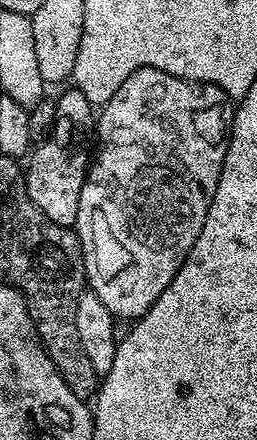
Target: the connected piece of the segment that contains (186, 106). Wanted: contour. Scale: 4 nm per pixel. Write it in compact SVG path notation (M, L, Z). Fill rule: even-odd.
M144 67L131 73L131 77L127 77L127 81L119 85L119 89L115 89L111 101L107 101L100 108L95 119L95 135L98 140L101 138L101 148L98 151L96 148L95 162L85 172L85 184L79 193L79 213L75 230L85 258L85 278L88 290L96 293L99 301L103 301L103 305L107 305L107 309L111 309L111 313L118 320L136 321L147 314L153 302L163 293L163 289L171 285L175 273L189 256L190 249L195 245L203 229L203 221L207 217L209 206L215 197L215 189L219 185L223 161L229 148L229 136L233 129L234 110L234 100L230 99L229 94L223 89L210 83L189 83L186 79L180 79L171 73L163 73L154 67Z

